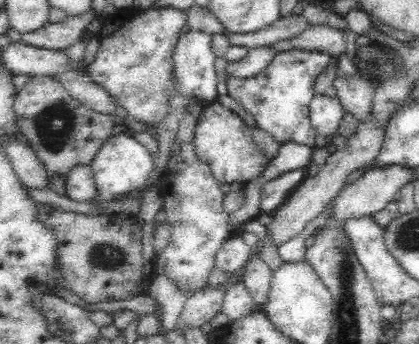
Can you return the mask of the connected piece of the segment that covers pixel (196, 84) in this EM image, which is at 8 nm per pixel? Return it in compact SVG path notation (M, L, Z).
M190 30L180 36L173 48L173 85L176 94L188 98L208 101L208 104L218 98L216 85L219 80L214 69L215 54L211 49L212 35Z

